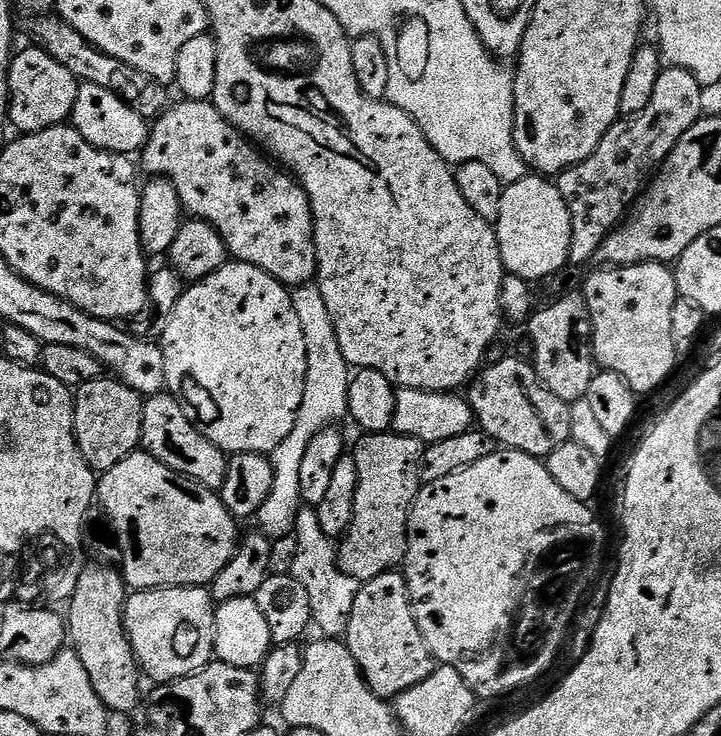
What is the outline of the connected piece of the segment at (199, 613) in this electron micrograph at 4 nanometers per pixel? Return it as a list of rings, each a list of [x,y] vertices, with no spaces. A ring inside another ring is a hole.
[[[207,587],[199,588],[146,588],[136,590],[124,601],[124,632],[136,655],[141,673],[156,680],[157,685],[186,678],[207,664],[213,663],[216,651],[216,609],[212,593]]]

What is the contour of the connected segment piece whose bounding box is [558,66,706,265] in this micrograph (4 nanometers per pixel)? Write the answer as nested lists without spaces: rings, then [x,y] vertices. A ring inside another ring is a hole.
[[[665,67],[660,73],[658,83],[654,86],[654,98],[650,98],[646,110],[639,114],[626,116],[616,121],[612,128],[598,142],[598,150],[590,154],[582,162],[570,166],[566,171],[559,173],[558,187],[566,206],[570,210],[570,226],[572,237],[570,238],[569,261],[574,265],[584,264],[595,257],[596,251],[615,228],[619,228],[622,221],[629,215],[630,209],[640,199],[645,188],[648,187],[653,176],[656,175],[664,159],[671,154],[674,146],[705,115],[704,96],[705,89],[701,88],[694,74],[690,74],[681,68]]]

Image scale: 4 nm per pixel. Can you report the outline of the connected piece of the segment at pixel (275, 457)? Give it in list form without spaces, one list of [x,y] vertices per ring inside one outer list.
[[[315,286],[297,287],[292,292],[292,301],[298,314],[298,322],[302,322],[302,334],[306,334],[306,390],[302,406],[298,410],[298,418],[294,422],[294,430],[290,430],[288,437],[270,454],[274,486],[270,490],[270,498],[266,498],[254,517],[255,523],[260,523],[257,524],[259,531],[271,541],[293,535],[295,530],[295,522],[302,507],[298,477],[302,471],[302,458],[305,457],[310,442],[314,442],[314,438],[322,430],[339,425],[339,420],[348,416],[350,365],[342,354],[330,310],[326,310],[326,302],[322,302],[320,289]]]

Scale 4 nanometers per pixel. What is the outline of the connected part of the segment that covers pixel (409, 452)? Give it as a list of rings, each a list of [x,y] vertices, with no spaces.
[[[395,430],[361,437],[354,449],[358,466],[354,514],[337,551],[341,571],[359,582],[373,580],[403,565],[408,552],[408,514],[422,487],[420,459],[426,447],[418,438],[401,436]]]

